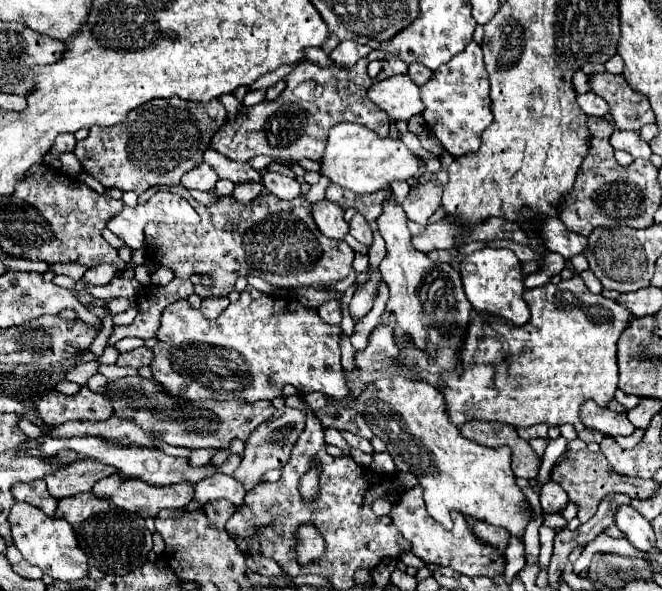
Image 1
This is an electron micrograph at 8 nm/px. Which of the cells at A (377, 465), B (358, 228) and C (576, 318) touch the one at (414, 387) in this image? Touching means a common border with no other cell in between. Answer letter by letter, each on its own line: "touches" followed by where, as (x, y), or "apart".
A: touches (392, 459)
B: apart
C: touches (446, 408)

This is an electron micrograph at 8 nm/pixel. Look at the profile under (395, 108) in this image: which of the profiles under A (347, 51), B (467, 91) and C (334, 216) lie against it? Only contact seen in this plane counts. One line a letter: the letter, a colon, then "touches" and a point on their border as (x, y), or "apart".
A: apart
B: touches (421, 99)
C: apart

